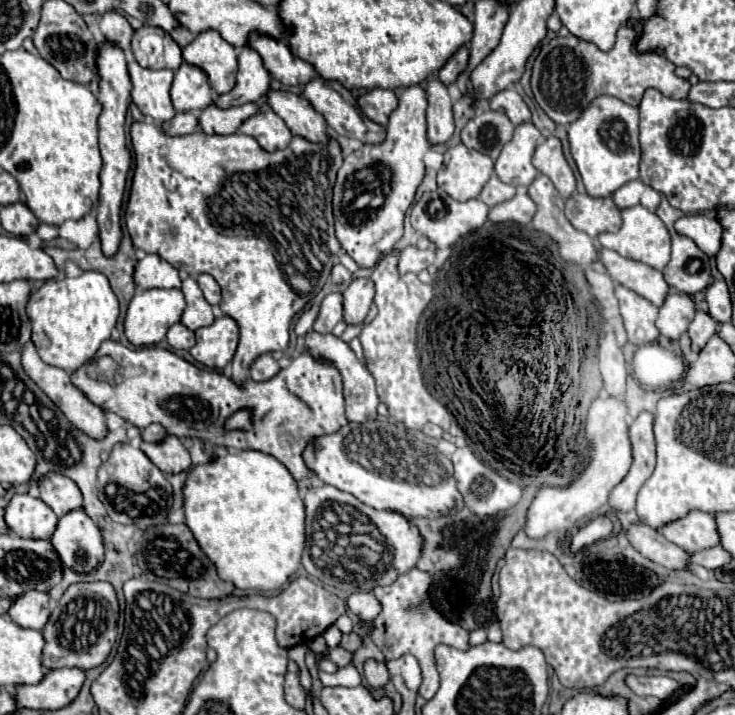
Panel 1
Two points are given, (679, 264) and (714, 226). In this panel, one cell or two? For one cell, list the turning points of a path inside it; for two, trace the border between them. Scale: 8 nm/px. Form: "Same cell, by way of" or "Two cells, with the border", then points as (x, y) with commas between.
Two cells, with the border (674, 233), (685, 235), (686, 237), (692, 239), (692, 241), (694, 241), (694, 243), (698, 245), (698, 247), (711, 258)

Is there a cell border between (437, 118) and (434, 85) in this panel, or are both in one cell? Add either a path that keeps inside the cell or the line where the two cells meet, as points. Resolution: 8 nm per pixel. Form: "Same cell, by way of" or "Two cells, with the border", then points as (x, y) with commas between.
Same cell, by way of (434, 102)

